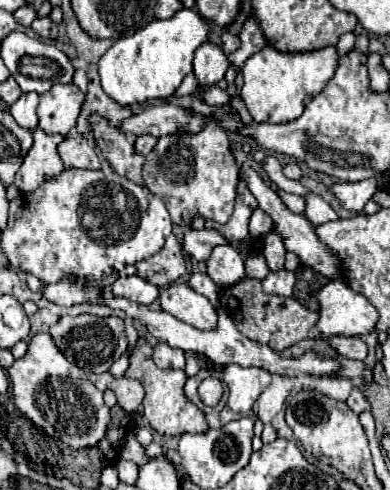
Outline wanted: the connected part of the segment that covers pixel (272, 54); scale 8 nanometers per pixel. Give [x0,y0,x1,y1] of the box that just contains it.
[241,46,339,124]

